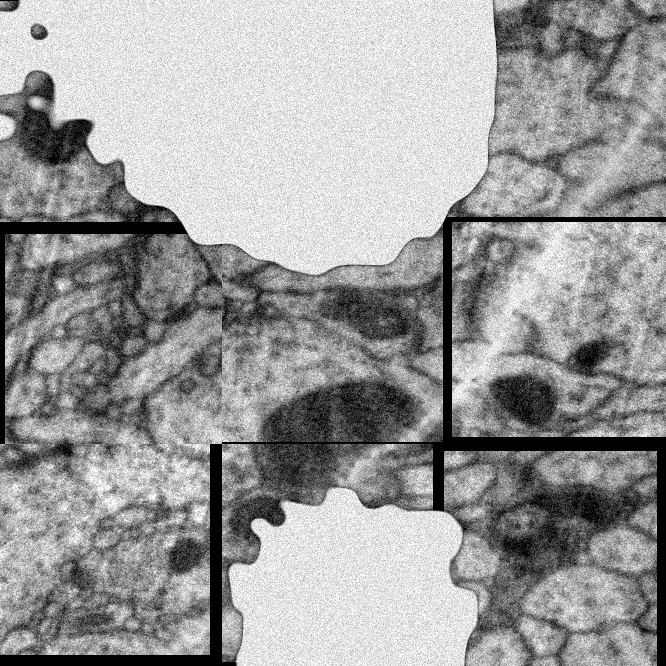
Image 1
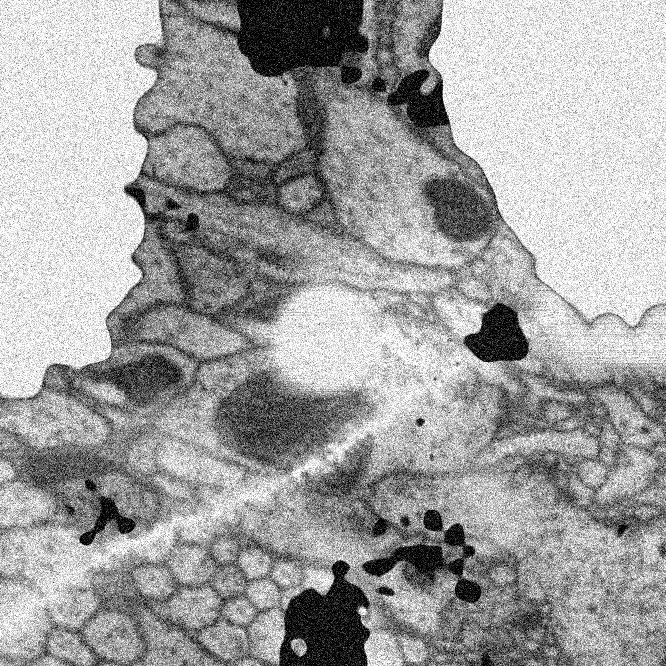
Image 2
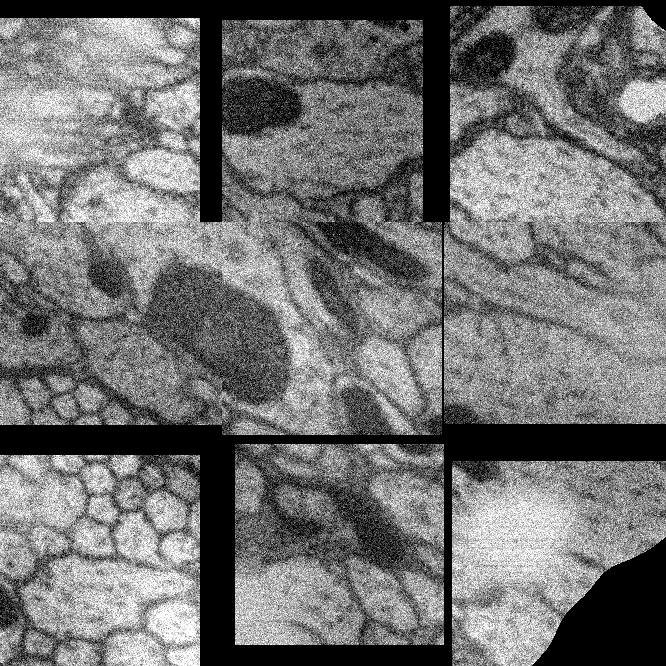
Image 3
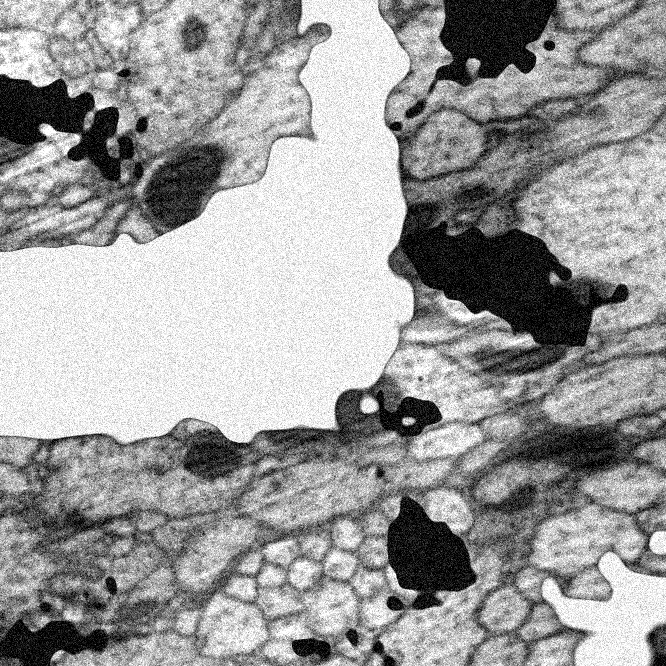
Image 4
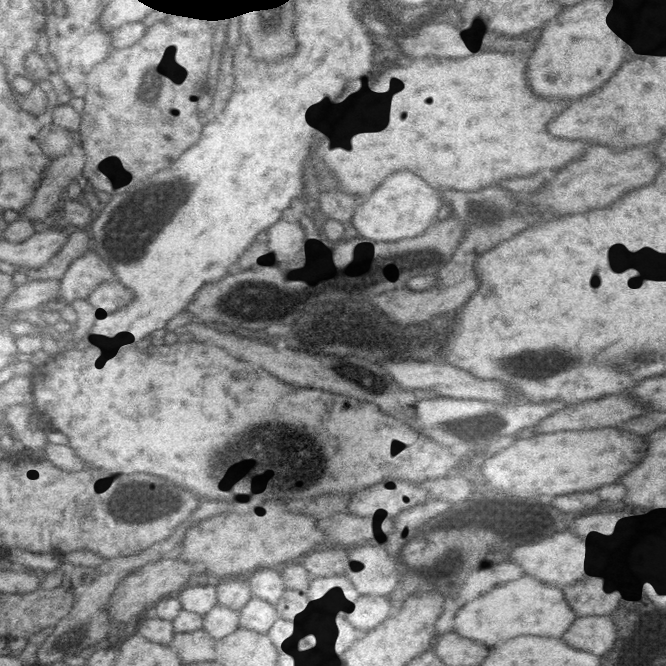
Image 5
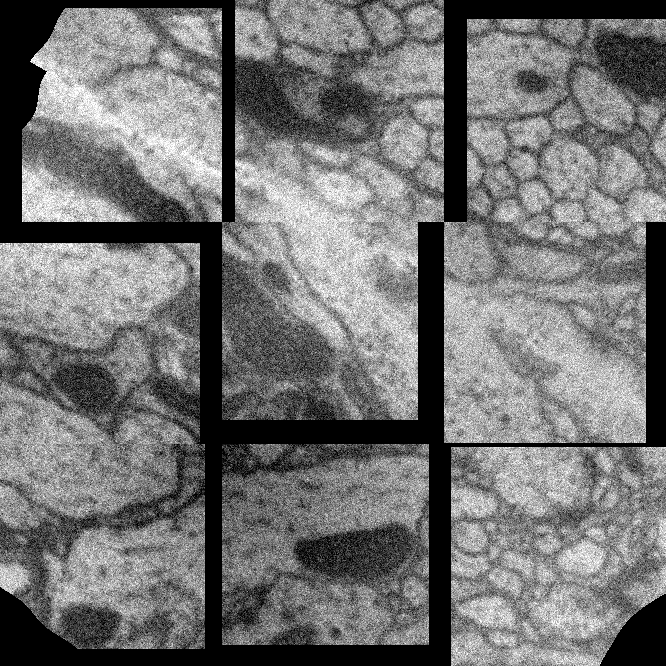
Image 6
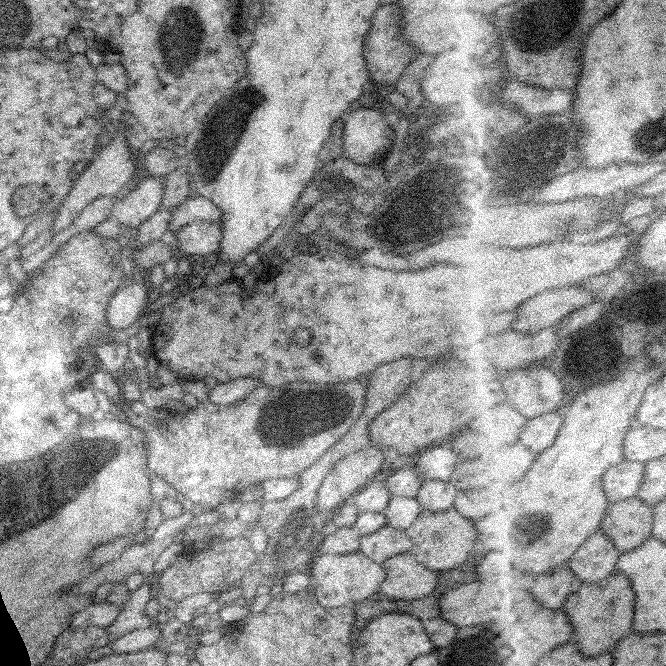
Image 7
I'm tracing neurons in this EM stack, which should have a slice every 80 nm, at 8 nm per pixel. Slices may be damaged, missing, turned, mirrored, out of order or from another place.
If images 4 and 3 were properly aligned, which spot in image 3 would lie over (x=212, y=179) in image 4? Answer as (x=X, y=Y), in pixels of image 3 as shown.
(x=286, y=126)

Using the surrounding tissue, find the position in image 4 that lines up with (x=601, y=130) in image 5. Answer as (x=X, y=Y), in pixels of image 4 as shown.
(x=642, y=53)

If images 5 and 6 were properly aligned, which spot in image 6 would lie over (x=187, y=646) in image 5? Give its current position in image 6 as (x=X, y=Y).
(x=608, y=214)

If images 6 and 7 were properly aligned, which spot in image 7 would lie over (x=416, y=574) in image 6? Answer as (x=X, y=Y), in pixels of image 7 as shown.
(x=169, y=174)

